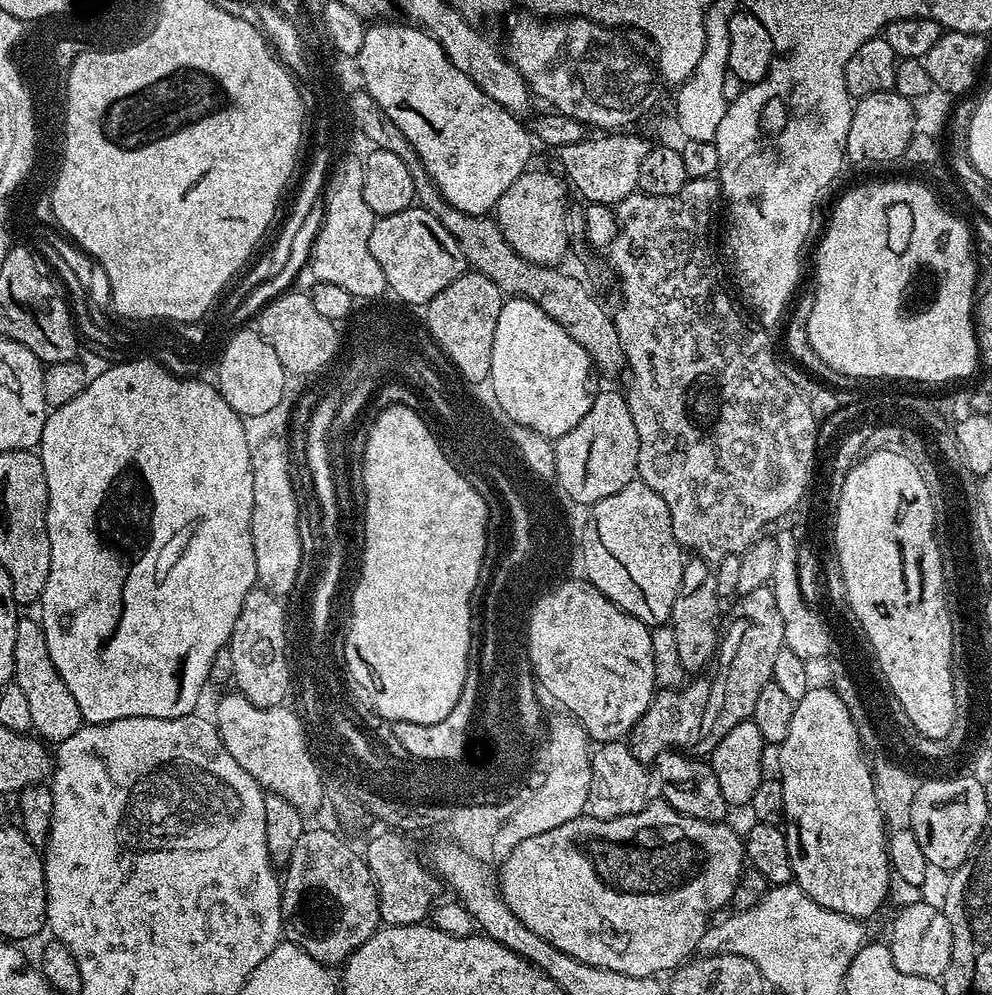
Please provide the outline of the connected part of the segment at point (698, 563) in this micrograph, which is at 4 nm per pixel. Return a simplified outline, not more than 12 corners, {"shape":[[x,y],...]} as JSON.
{"shape":[[713,565],[684,566],[670,621],[685,673],[713,663],[722,628]]}

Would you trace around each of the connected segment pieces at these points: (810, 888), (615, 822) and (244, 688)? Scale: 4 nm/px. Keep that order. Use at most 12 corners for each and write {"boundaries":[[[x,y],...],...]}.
{"boundaries":[[[809,687],[778,746],[792,879],[867,921],[886,825],[850,710]],[[663,802],[534,834],[510,910],[578,962],[671,973],[746,871]],[[259,586],[228,642],[235,691],[279,709],[293,687],[287,612]]]}

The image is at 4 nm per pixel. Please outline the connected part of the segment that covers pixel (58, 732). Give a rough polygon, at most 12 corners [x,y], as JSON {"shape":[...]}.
{"shape":[[17,619],[15,684],[32,732],[58,746],[84,724],[39,619]]}

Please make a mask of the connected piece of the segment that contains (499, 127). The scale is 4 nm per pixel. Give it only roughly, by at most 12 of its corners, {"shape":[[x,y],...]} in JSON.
{"shape":[[423,28],[354,56],[440,196],[489,215],[529,167],[519,115]]}

